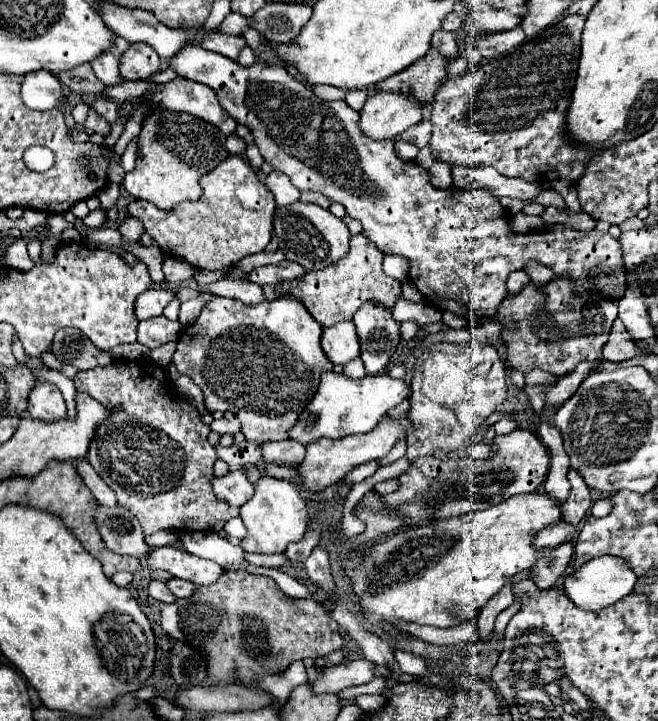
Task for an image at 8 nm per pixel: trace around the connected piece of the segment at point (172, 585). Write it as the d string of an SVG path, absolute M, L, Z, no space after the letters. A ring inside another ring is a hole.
M171 578L171 580L167 580L165 582L167 586L169 586L169 590L175 594L175 596L179 596L179 598L187 598L187 596L191 596L191 594L195 594L195 584L191 584L189 580L181 580L181 578Z

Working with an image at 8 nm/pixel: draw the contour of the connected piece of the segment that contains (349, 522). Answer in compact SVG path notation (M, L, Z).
M349 510L345 512L345 518L343 518L343 530L339 532L343 538L351 538L351 536L355 536L355 534L359 534L359 532L363 532L365 530L365 524L361 522L361 520L357 520Z

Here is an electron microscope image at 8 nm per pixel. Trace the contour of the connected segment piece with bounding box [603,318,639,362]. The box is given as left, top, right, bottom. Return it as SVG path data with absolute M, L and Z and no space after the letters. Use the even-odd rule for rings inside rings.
M617 318L611 328L609 342L603 348L603 358L611 360L611 362L625 362L637 354L639 354L639 348L629 338L629 332L627 332L627 328L623 328L623 322Z

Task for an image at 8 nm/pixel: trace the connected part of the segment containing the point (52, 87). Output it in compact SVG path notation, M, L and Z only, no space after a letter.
M31 72L23 80L21 98L31 110L55 110L63 98L63 86L51 72Z

